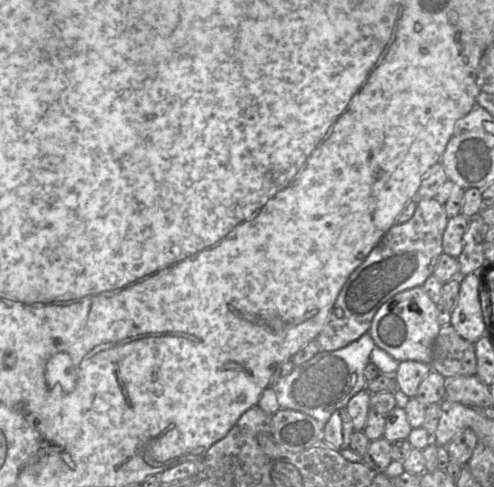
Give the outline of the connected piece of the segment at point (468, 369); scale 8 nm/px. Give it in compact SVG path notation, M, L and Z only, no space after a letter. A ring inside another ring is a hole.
M451 324L441 326L433 343L430 367L444 378L476 375L474 343L461 337Z

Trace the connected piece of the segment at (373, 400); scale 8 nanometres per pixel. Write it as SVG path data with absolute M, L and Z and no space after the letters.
M378 392L370 394L369 410L363 433L374 441L383 437L386 418L396 406L393 392Z

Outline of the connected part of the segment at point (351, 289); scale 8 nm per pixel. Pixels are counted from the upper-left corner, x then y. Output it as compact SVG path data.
M433 197L418 199L413 216L403 224L394 224L364 261L350 274L316 337L319 352L340 349L367 333L373 316L387 300L404 290L422 286L433 274L443 253L442 236L448 215Z

